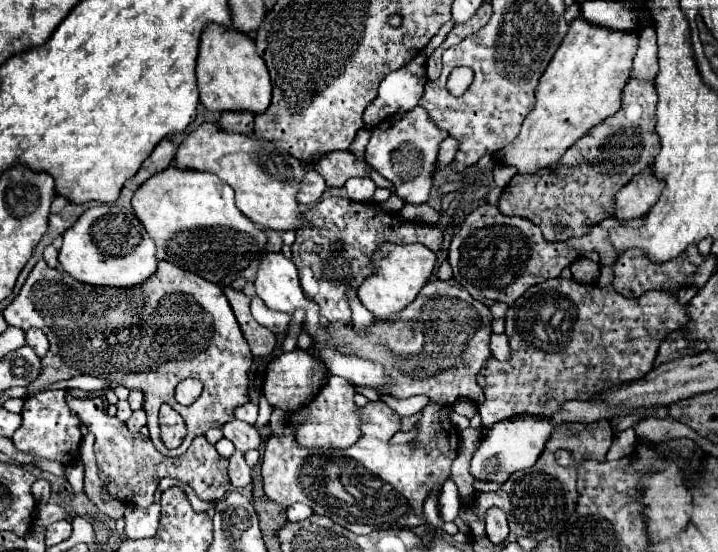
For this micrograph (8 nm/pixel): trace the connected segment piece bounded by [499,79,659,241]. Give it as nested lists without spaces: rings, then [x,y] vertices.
[[[629,79],[621,101],[621,109],[575,143],[563,155],[557,169],[543,169],[535,175],[515,175],[503,189],[499,211],[533,221],[541,227],[547,241],[579,237],[579,225],[597,225],[601,213],[613,213],[617,189],[647,169],[659,153],[659,137],[655,133],[655,85],[651,81]]]

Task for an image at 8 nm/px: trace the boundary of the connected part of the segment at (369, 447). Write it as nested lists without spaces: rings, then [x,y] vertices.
[[[375,401],[371,405],[365,405],[361,409],[361,439],[351,445],[349,449],[303,449],[297,445],[293,437],[291,425],[287,425],[283,431],[277,431],[269,437],[265,445],[265,455],[261,461],[261,473],[263,473],[263,489],[265,495],[283,505],[289,507],[295,501],[309,505],[315,513],[327,515],[341,527],[365,535],[371,531],[381,529],[407,529],[423,525],[423,501],[427,499],[427,493],[435,487],[439,487],[447,473],[451,471],[451,463],[457,457],[457,429],[445,427],[449,421],[449,407],[441,407],[437,403],[429,403],[422,411],[421,419],[416,423],[419,445],[393,445],[389,439],[395,431],[399,431],[399,415],[391,411],[383,401]]]

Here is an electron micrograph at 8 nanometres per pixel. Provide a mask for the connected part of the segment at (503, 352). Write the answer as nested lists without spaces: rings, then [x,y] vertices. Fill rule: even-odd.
[[[491,335],[491,353],[495,359],[505,361],[511,357],[511,349],[509,349],[509,337],[503,335]]]

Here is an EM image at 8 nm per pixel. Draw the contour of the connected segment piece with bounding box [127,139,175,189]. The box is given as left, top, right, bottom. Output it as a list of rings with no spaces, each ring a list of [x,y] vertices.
[[[169,139],[161,141],[161,143],[155,147],[155,151],[151,153],[151,157],[141,165],[141,169],[137,171],[137,175],[133,175],[133,177],[129,179],[129,183],[127,183],[127,185],[129,185],[131,189],[137,189],[137,187],[139,187],[139,185],[143,185],[149,177],[153,177],[153,175],[161,173],[161,171],[171,163],[173,155],[175,155],[173,143],[171,143]]]

